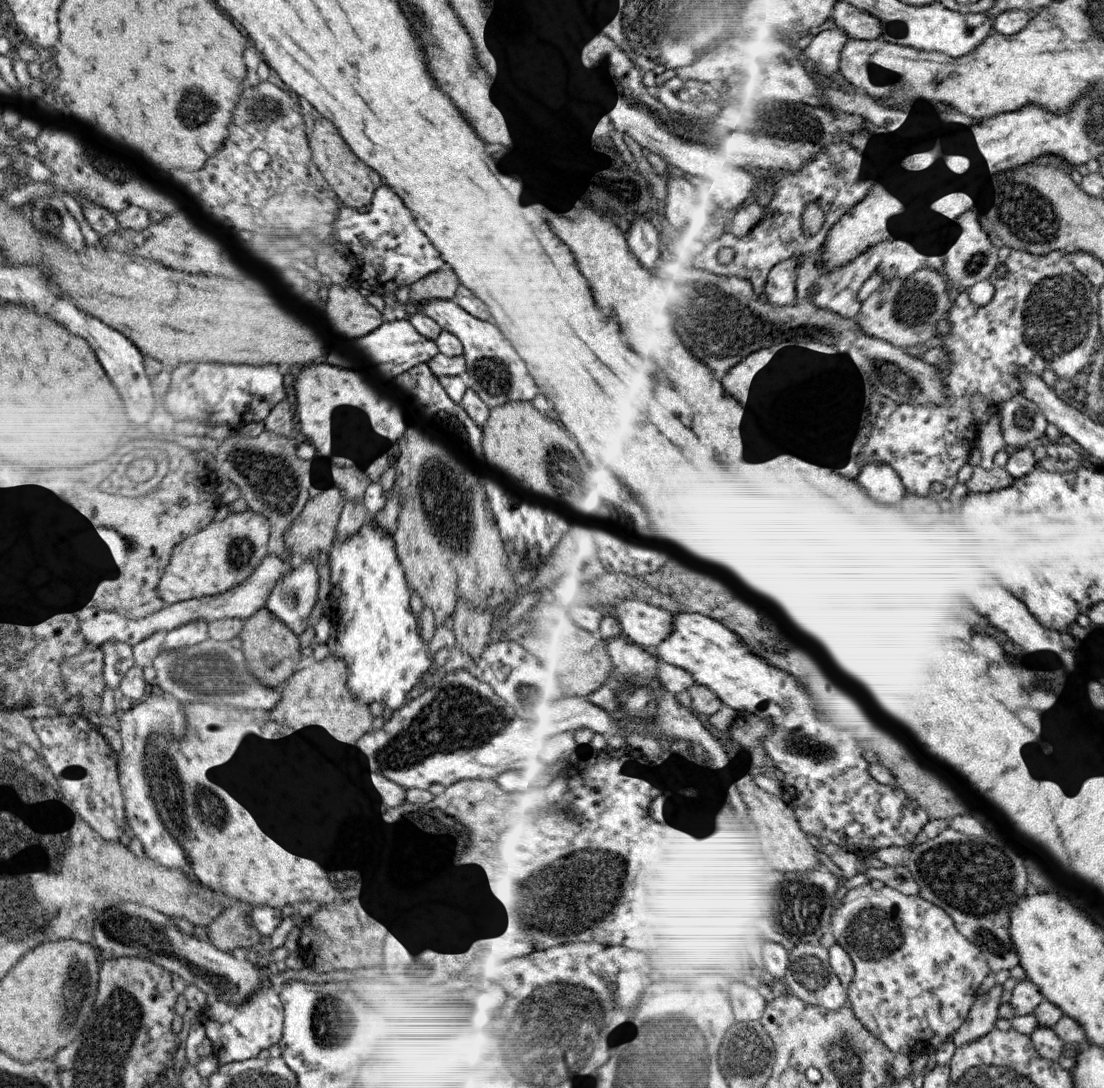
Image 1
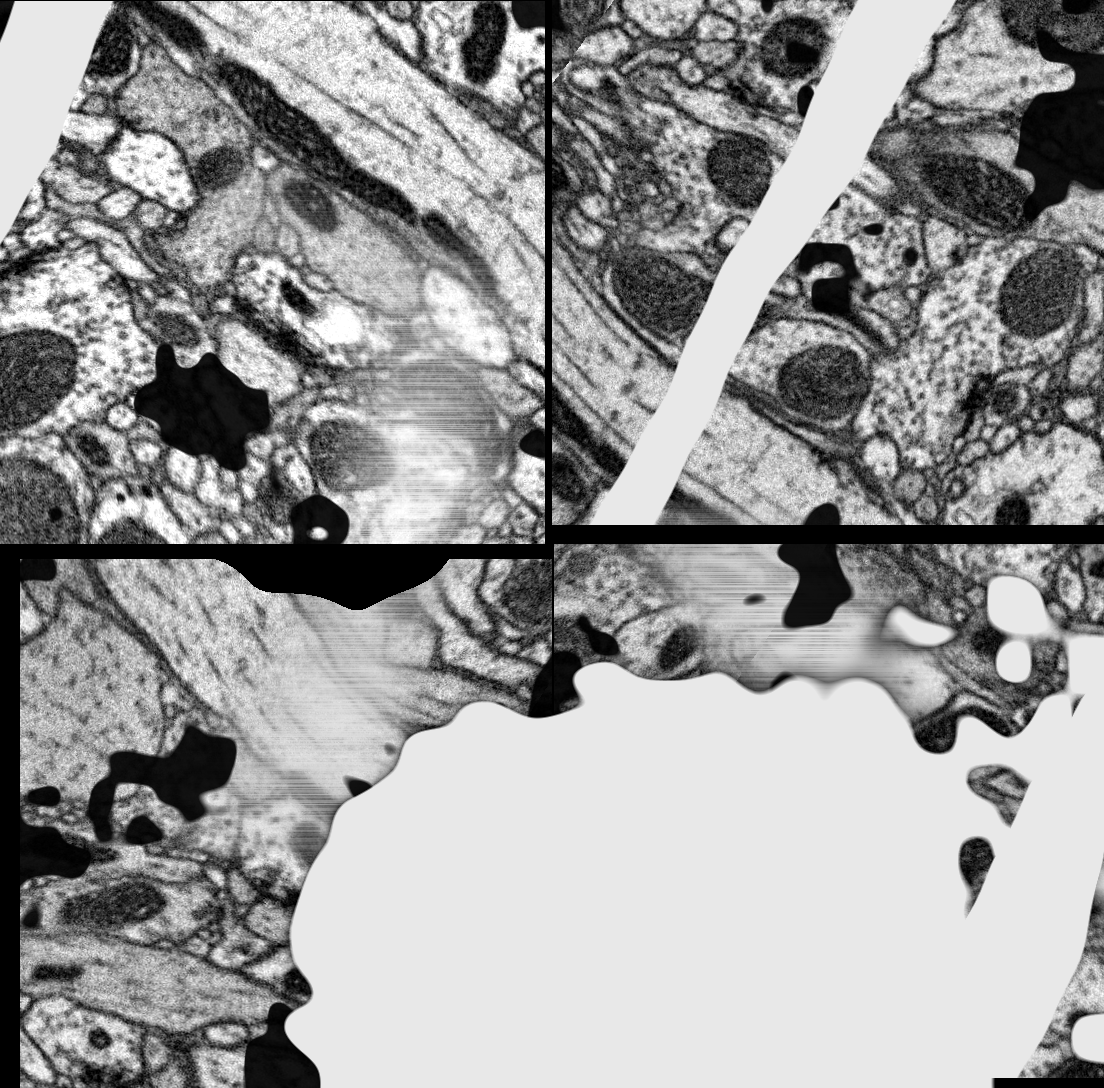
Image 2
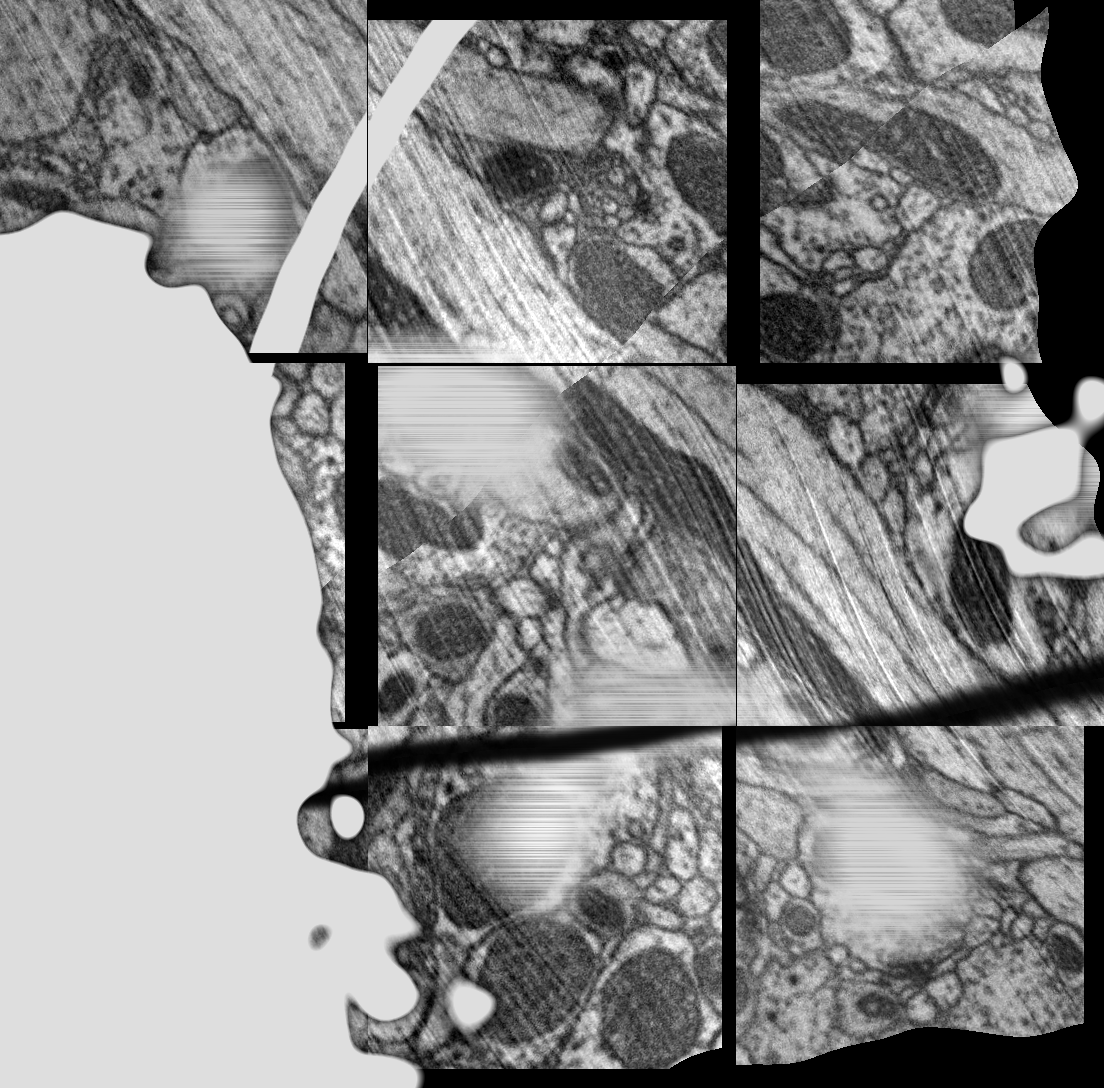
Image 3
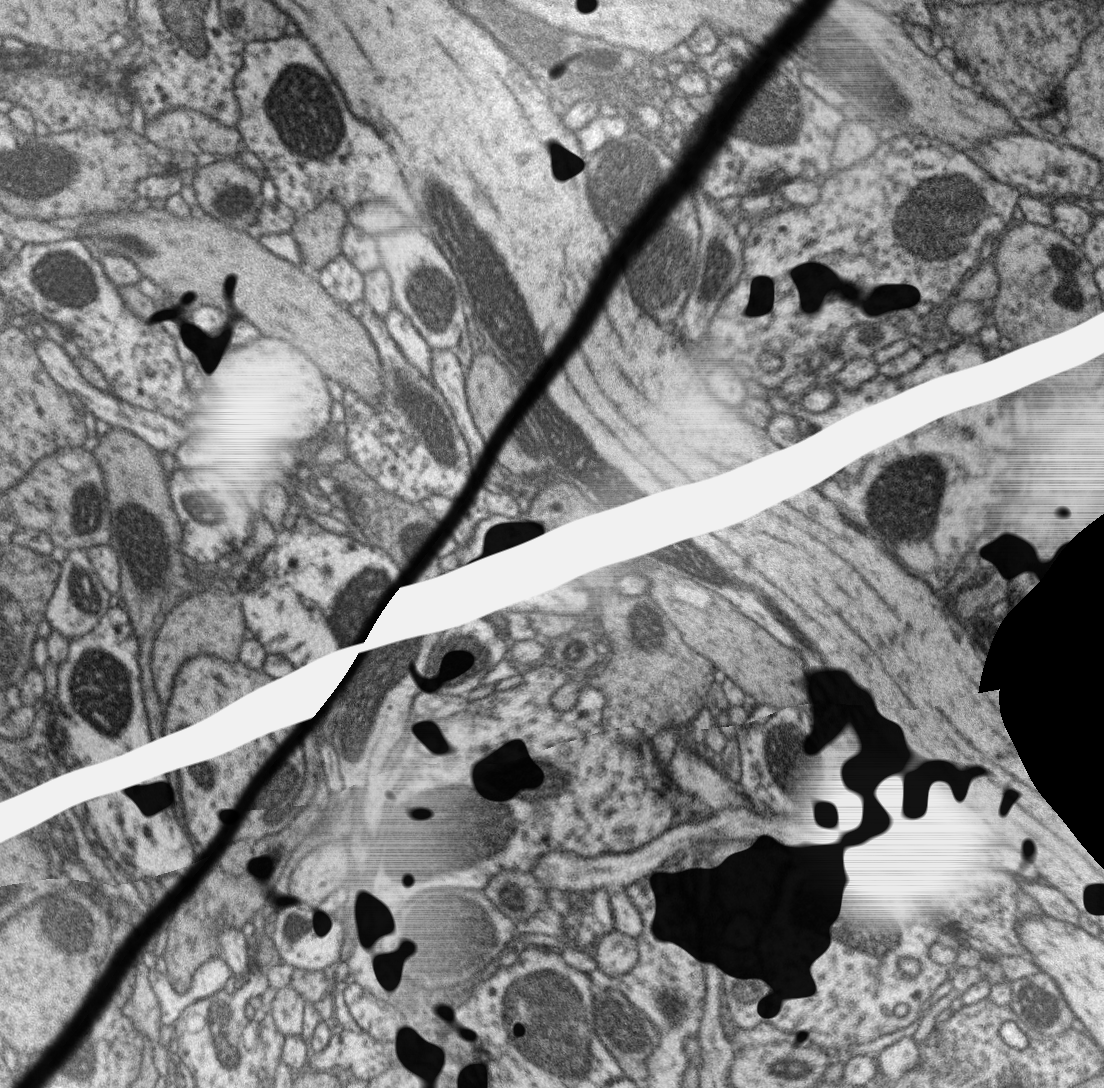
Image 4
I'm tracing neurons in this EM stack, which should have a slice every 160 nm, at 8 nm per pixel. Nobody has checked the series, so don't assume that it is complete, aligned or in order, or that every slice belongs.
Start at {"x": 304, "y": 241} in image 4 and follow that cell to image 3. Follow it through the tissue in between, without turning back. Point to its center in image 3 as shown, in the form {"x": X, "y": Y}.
{"x": 329, "y": 332}

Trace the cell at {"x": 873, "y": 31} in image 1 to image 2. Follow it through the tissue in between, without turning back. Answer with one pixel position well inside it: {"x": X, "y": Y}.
{"x": 707, "y": 27}

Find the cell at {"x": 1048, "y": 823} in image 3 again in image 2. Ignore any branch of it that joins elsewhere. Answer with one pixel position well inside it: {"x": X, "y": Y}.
{"x": 529, "y": 377}

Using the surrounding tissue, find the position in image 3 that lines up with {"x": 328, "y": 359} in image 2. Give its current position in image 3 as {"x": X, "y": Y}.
{"x": 806, "y": 769}

